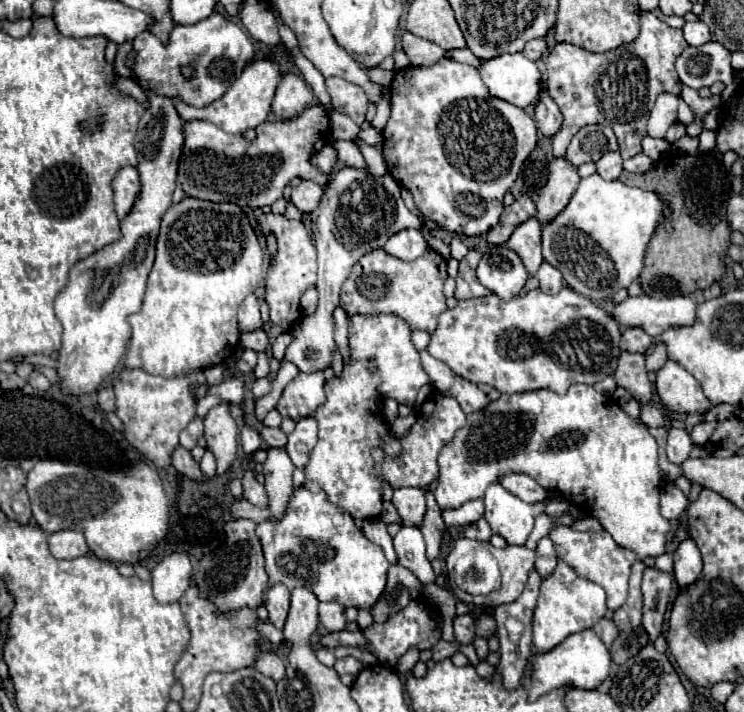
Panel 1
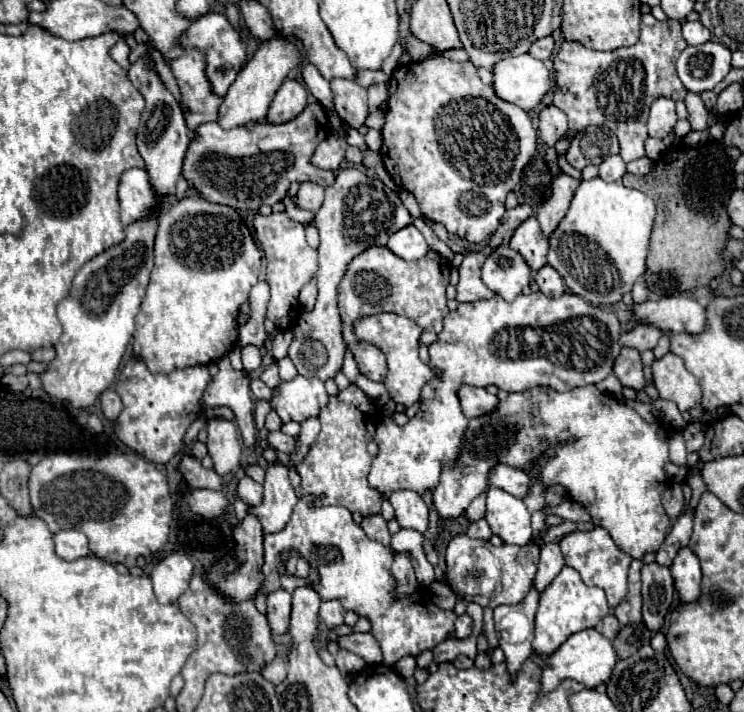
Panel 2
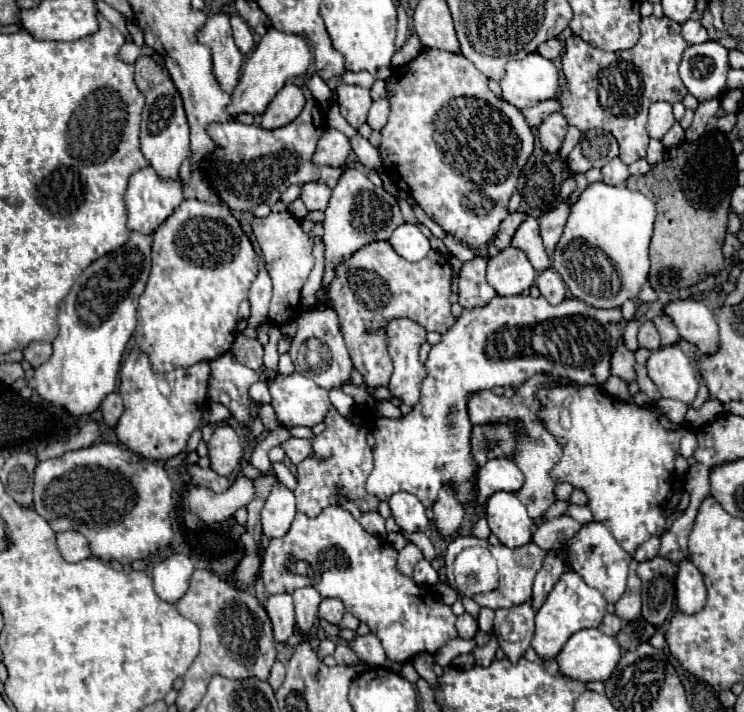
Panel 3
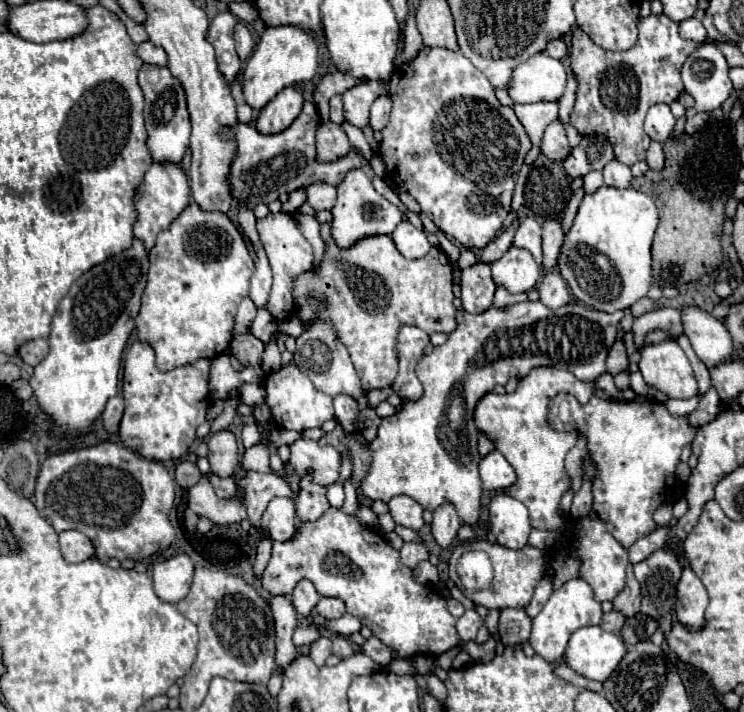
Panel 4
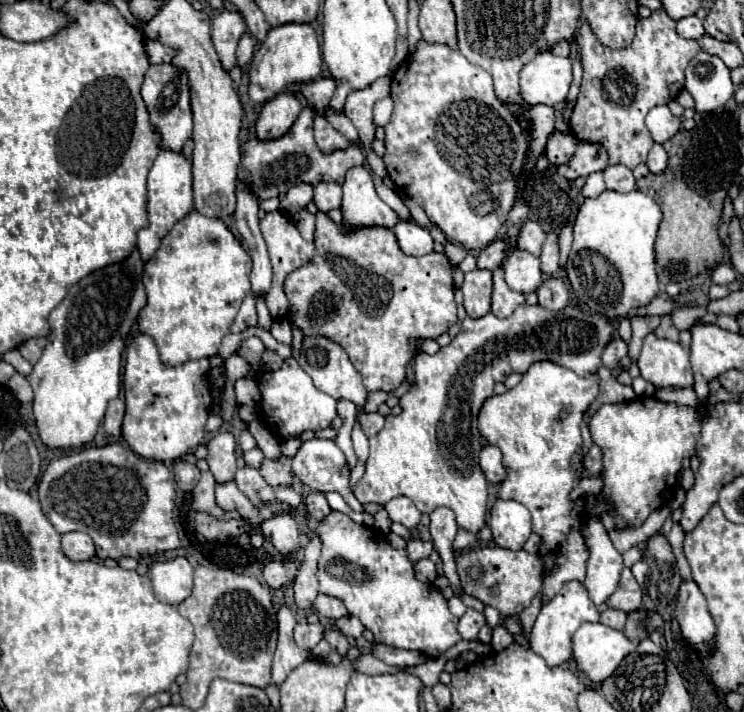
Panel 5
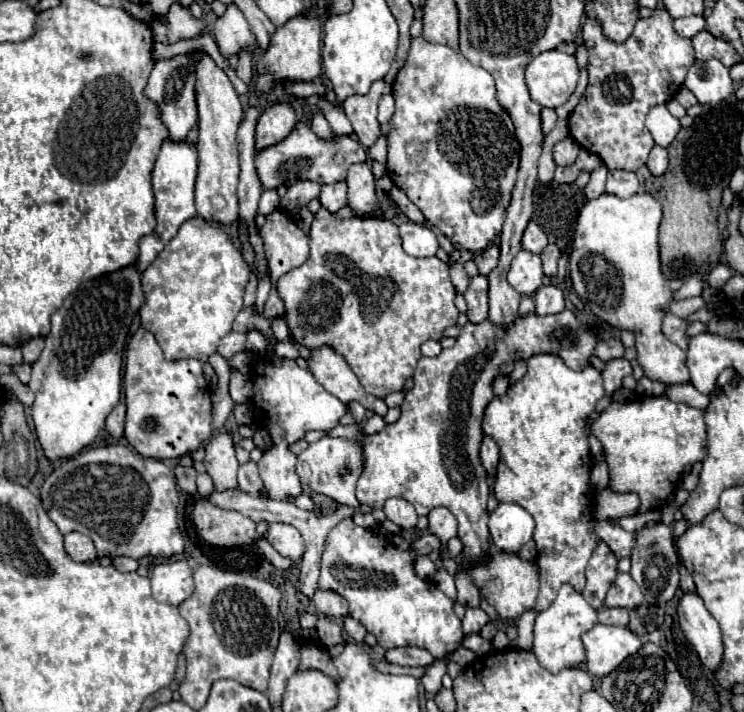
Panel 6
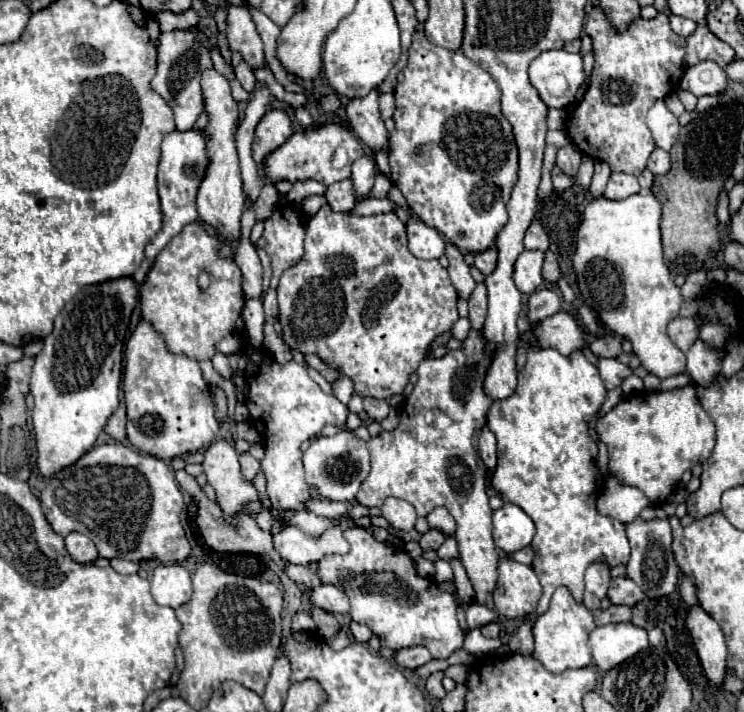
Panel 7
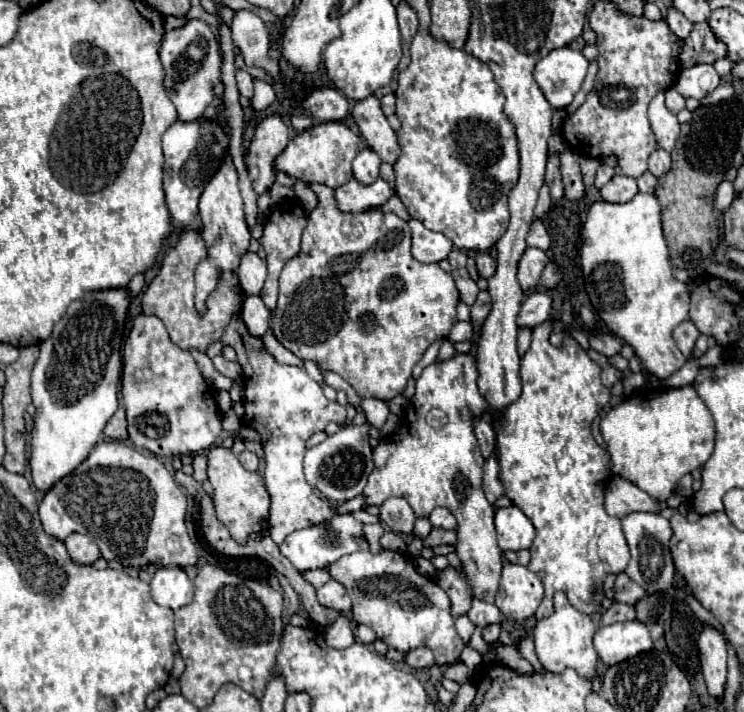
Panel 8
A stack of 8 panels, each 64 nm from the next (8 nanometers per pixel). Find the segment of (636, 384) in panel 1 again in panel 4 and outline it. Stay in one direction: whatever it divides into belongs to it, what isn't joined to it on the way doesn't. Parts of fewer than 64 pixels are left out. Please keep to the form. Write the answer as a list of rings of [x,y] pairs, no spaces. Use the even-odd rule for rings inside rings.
[[[618,338],[614,342],[614,346],[610,348],[608,352],[608,358],[606,358],[606,370],[610,374],[618,374],[618,372],[626,372],[628,370],[628,356],[626,356],[626,346],[624,346],[624,340]]]

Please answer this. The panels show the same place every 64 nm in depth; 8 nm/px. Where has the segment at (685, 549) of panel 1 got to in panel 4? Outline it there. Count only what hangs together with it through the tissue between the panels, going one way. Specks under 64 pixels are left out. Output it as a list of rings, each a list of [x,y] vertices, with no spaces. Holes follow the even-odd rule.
[[[686,566],[678,582],[678,592],[676,592],[678,622],[694,632],[704,630],[706,628],[706,616],[704,616],[706,606],[708,606],[708,594],[702,582],[698,580],[698,576],[692,572],[692,568]]]

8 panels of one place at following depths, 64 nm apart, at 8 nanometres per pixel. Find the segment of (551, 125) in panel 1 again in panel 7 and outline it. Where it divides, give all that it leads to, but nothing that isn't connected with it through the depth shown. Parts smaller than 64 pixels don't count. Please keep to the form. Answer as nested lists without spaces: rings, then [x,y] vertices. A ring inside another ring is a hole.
[[[568,144],[564,148],[558,150],[558,156],[556,156],[556,166],[570,178],[576,178],[578,174],[578,168],[580,168],[580,160],[582,160],[582,154],[576,146]]]

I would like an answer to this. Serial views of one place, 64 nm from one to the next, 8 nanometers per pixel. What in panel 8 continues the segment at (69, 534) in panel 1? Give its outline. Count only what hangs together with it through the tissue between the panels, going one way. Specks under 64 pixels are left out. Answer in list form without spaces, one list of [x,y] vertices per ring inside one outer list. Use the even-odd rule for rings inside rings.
[[[72,534],[64,540],[64,544],[76,564],[94,564],[100,558],[98,544],[84,534]]]

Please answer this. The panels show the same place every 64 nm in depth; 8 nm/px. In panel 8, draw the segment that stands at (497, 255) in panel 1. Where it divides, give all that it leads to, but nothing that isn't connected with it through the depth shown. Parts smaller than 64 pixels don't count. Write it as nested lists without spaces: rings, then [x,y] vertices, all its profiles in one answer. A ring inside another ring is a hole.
[[[526,248],[520,264],[518,264],[518,280],[524,290],[534,288],[540,280],[544,266],[548,264],[548,256],[540,248]]]

